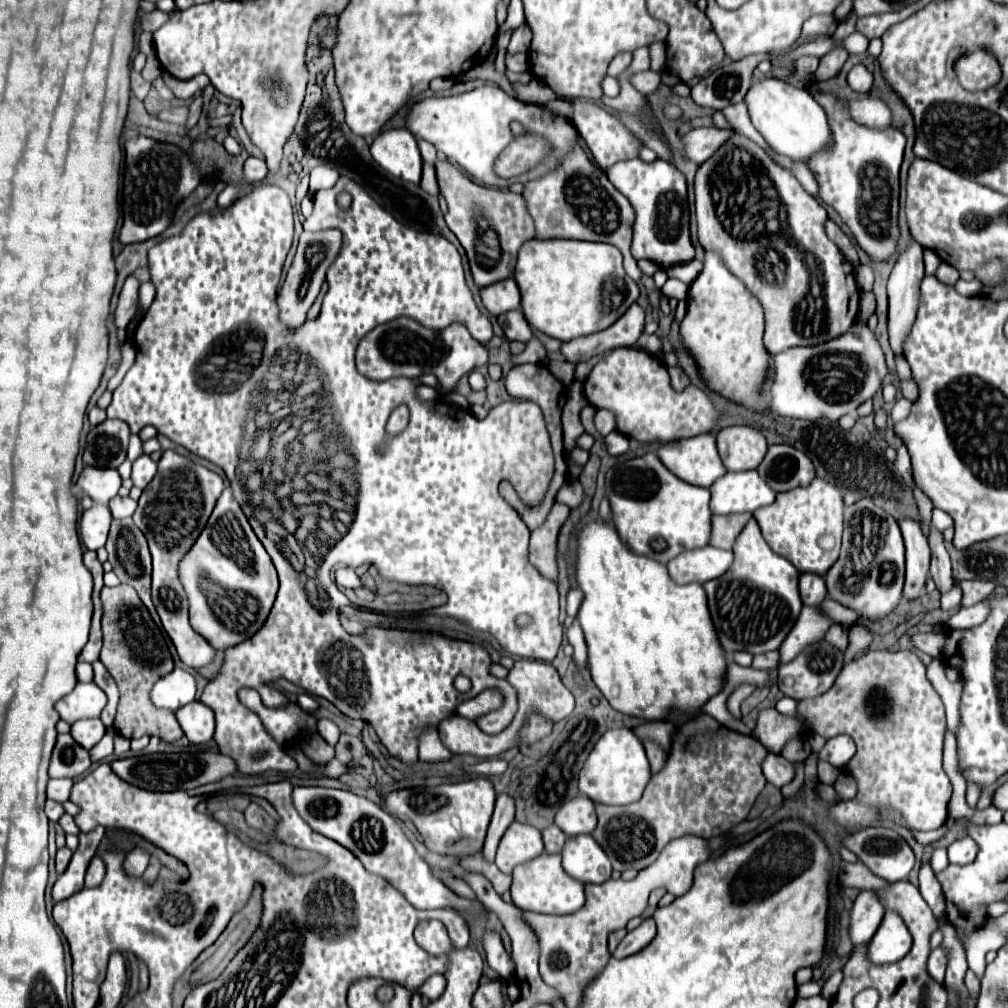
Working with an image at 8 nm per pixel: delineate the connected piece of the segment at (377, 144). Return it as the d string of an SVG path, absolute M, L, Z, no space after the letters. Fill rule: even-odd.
M391 129L379 133L371 145L371 155L391 175L409 183L421 181L423 161L417 141L409 131Z

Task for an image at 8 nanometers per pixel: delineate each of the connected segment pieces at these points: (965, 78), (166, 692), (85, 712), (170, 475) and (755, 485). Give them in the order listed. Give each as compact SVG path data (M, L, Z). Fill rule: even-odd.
M983 49L981 51L975 51L971 55L961 57L957 61L955 69L957 69L959 83L967 91L987 89L987 87L995 85L999 81L999 77L1001 77L1001 71L999 71L997 61L989 53L985 53Z
M173 669L169 675L161 677L155 683L151 691L151 701L157 707L177 711L179 707L195 701L195 693L197 693L195 677L183 669Z
M77 683L75 689L57 701L55 709L63 721L75 723L79 719L99 717L107 703L107 695L95 683Z
M163 451L159 471L143 489L139 507L133 515L133 521L145 533L153 555L153 603L157 605L163 629L171 637L179 659L193 669L201 669L213 663L215 649L199 633L195 633L189 623L189 601L185 597L177 569L181 557L185 557L185 553L193 547L193 541L197 541L203 527L207 525L207 519L223 487L223 479L211 469L193 463L191 459L175 451Z
M757 471L725 473L711 489L711 511L715 515L729 513L753 513L755 509L775 501L773 489L765 485L765 479Z

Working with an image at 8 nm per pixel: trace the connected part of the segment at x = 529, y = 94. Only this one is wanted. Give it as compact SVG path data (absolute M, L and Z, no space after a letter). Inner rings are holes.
M533 79L529 85L519 85L519 83L513 83L513 87L515 87L515 91L519 93L519 97L521 99L525 99L525 101L531 101L531 99L555 99L557 95L541 81L541 79Z

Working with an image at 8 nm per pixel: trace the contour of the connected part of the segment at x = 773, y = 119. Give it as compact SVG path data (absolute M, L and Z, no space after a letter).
M763 79L751 85L745 103L749 107L749 115L755 129L779 155L787 155L793 161L807 163L813 153L821 153L833 145L827 113L805 89L795 89L781 79Z

